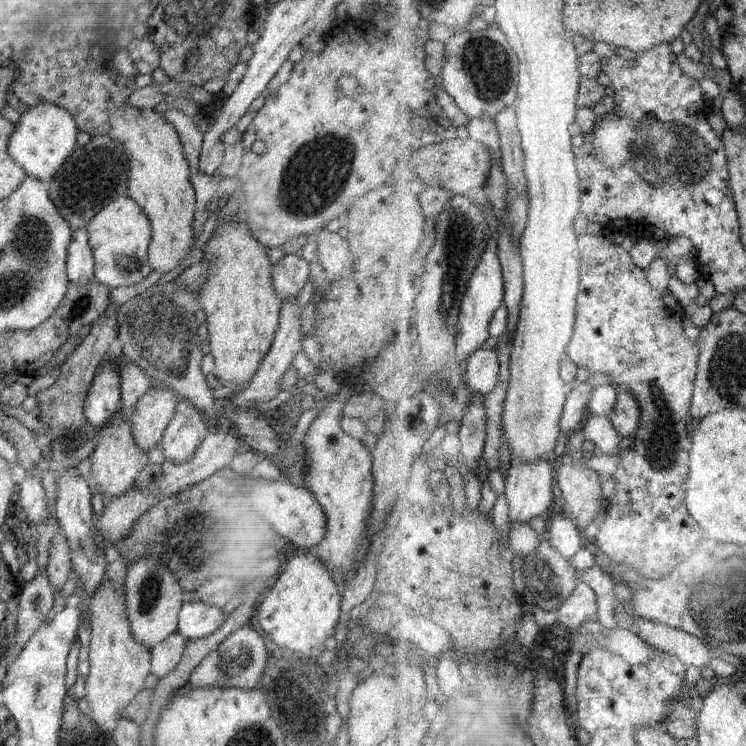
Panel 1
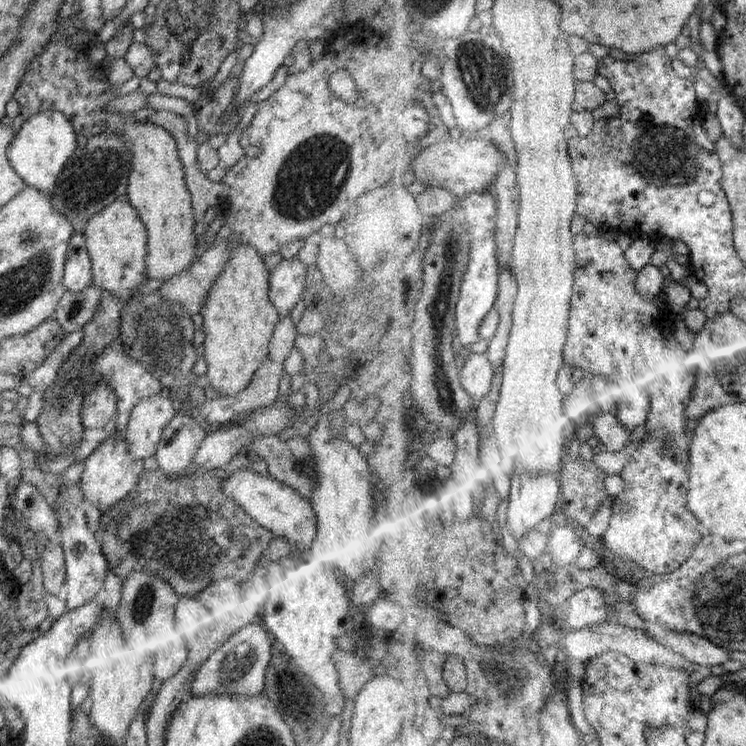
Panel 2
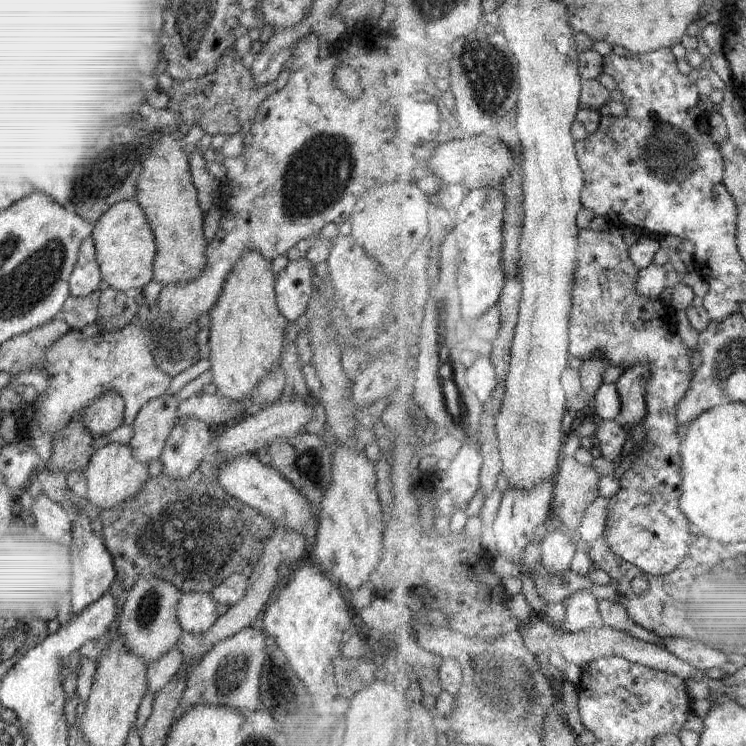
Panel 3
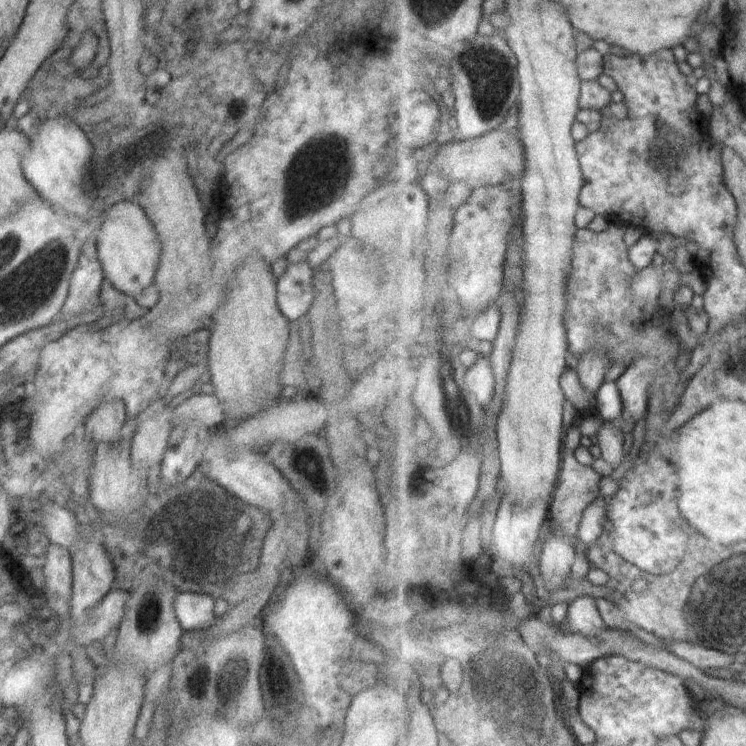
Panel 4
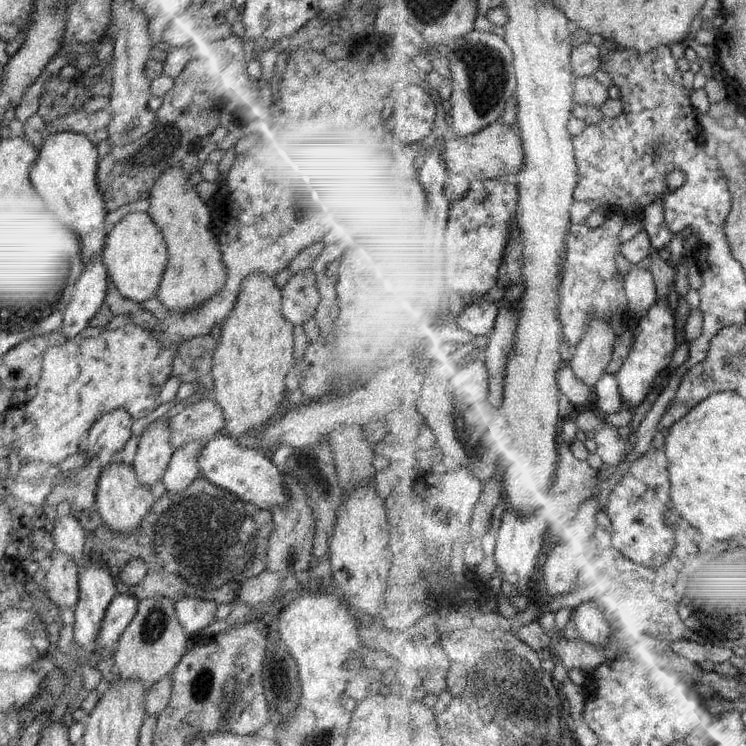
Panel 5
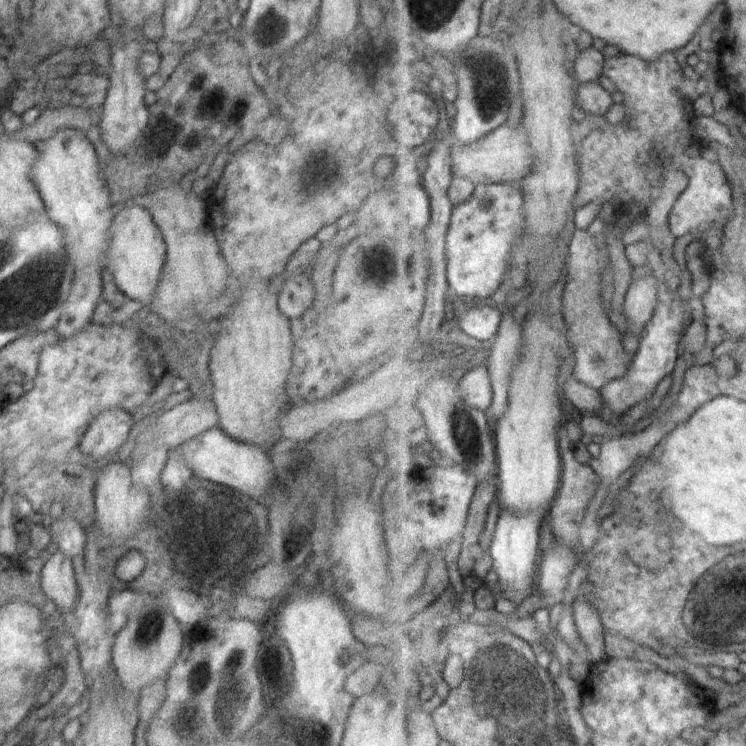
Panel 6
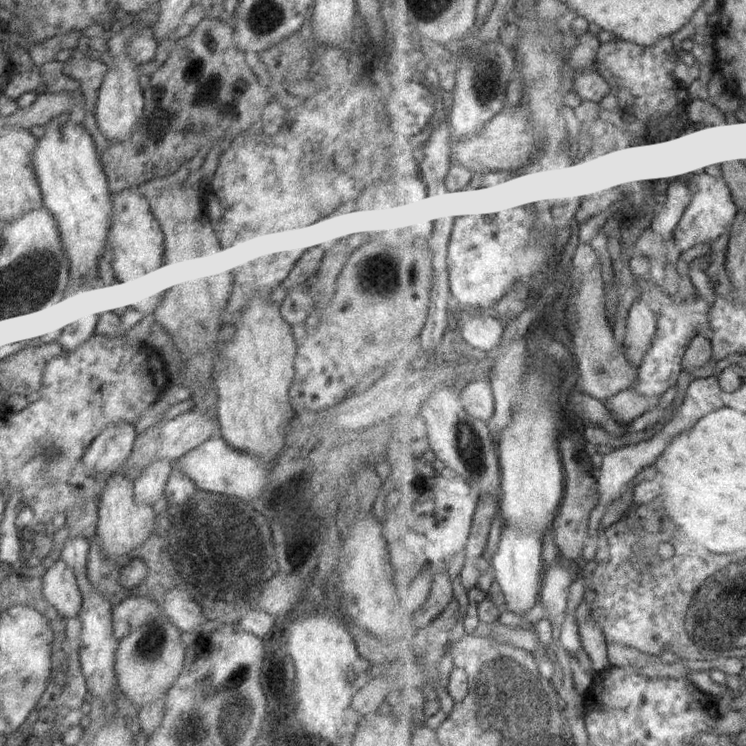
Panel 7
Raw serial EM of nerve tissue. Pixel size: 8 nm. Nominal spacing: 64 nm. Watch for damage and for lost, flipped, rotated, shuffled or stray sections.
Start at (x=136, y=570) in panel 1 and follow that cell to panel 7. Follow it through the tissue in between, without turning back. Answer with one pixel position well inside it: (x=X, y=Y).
(x=147, y=663)

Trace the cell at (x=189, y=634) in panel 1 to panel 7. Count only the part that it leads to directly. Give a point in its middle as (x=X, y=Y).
(x=184, y=612)

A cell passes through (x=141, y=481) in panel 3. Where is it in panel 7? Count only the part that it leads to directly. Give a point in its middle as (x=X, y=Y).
(x=123, y=526)

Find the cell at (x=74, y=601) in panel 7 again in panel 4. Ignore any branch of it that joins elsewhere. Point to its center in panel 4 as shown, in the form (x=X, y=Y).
(x=57, y=568)

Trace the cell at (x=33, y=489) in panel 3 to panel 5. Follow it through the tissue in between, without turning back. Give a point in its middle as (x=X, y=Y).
(x=70, y=536)

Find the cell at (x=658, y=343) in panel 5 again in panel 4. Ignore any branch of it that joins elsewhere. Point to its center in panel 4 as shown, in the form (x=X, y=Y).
(x=635, y=385)

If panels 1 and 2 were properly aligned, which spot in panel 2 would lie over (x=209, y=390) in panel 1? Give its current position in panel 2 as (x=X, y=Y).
(x=204, y=392)

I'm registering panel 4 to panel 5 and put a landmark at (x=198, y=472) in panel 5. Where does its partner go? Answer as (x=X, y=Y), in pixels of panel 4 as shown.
(x=194, y=467)

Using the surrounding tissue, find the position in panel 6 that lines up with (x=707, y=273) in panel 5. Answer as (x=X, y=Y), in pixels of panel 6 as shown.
(x=711, y=278)

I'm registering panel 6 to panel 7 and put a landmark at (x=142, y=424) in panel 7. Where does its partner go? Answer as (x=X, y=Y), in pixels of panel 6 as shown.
(x=139, y=413)

